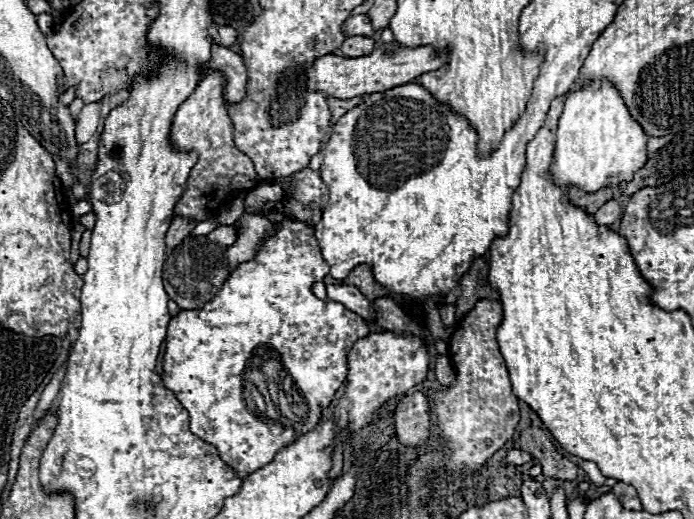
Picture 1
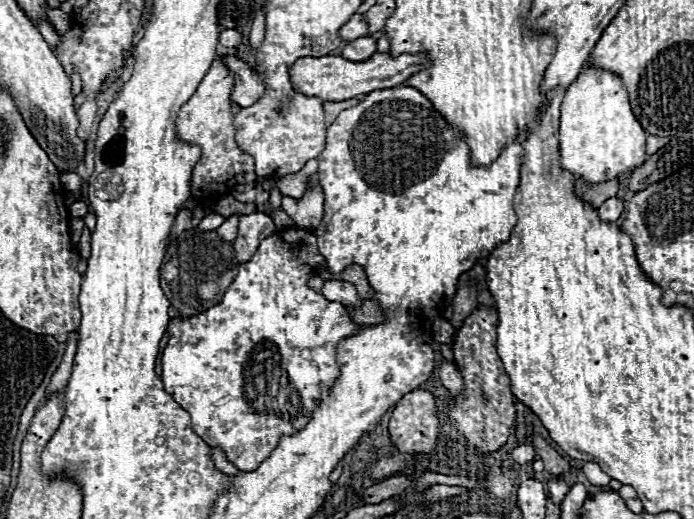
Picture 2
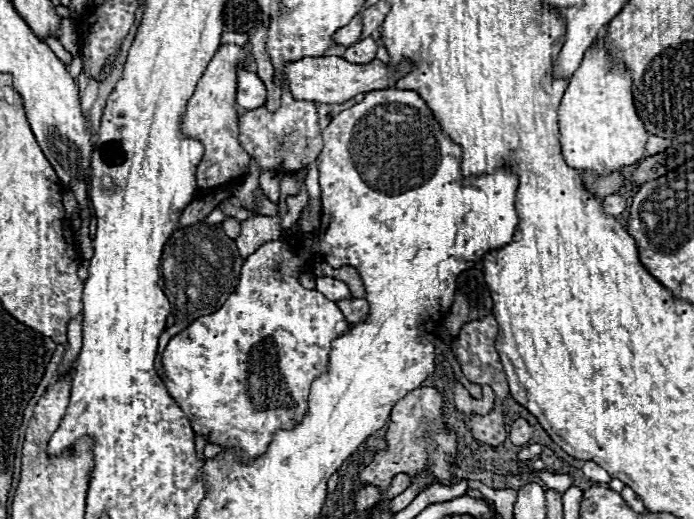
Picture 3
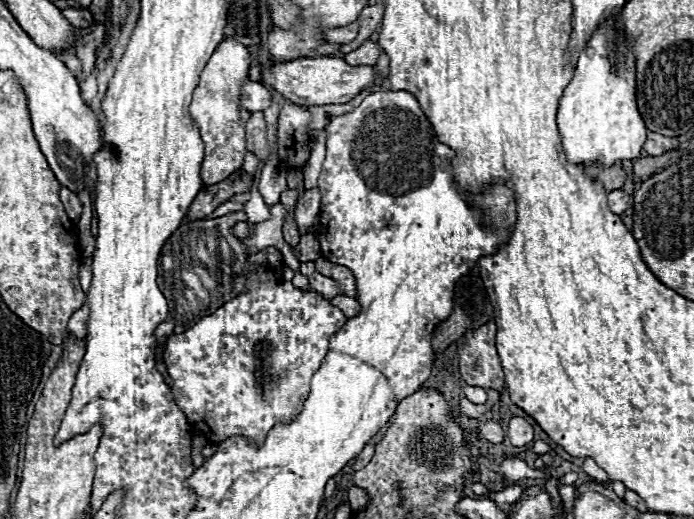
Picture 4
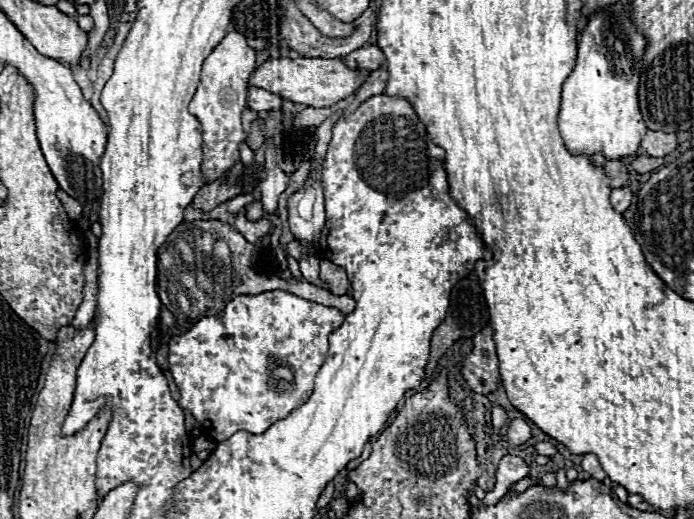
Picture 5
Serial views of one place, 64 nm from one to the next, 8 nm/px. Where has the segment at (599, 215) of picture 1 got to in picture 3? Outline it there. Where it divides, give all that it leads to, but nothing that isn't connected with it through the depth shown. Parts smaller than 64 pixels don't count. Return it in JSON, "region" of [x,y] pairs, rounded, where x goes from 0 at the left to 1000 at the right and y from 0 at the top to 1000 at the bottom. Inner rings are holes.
{"region":[[[879,374],[870,382],[870,408],[879,416],[893,416],[902,401],[902,385],[893,374]]]}

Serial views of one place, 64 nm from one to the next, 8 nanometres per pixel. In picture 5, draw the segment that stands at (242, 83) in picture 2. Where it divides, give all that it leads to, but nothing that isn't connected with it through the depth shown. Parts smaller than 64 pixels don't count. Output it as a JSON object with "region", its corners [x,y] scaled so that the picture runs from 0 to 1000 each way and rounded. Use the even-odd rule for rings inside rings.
{"region":[[[357,170],[357,208],[366,216],[398,216],[406,212],[406,200],[412,197],[406,185],[392,181],[378,170]]]}

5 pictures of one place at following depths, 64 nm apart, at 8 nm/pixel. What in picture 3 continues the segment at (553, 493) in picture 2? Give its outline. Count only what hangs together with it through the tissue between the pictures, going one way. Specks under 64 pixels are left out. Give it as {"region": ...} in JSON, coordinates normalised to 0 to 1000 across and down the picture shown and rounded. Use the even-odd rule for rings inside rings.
{"region":[[[781,906],[781,909],[772,909],[788,940],[793,940],[807,952],[810,948],[816,948],[821,936],[824,936],[824,917],[818,917],[818,913],[795,913],[795,909],[787,909],[787,906]]]}

